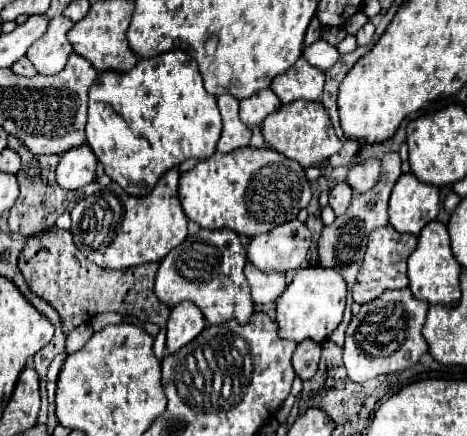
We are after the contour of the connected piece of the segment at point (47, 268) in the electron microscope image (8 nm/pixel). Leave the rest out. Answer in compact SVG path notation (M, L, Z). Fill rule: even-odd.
M56 226L30 236L18 256L18 268L28 288L58 312L64 334L100 312L118 312L124 316L136 316L140 322L166 326L170 308L158 302L154 294L158 266L160 262L150 262L146 266L136 266L134 270L102 270L100 266L94 266L94 262L88 262L88 258L74 246L68 230ZM132 304L136 304L136 308Z

